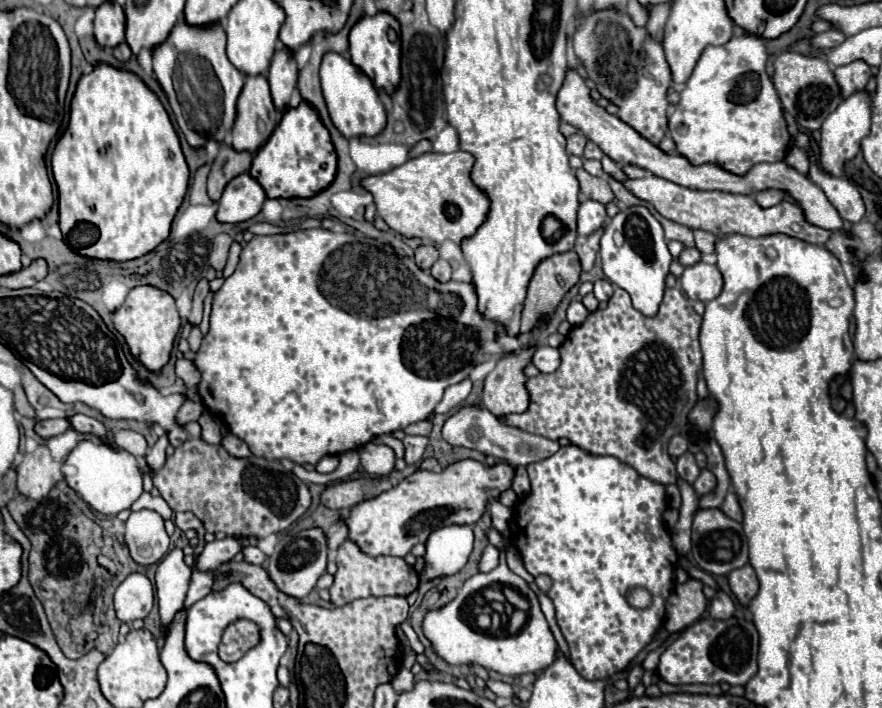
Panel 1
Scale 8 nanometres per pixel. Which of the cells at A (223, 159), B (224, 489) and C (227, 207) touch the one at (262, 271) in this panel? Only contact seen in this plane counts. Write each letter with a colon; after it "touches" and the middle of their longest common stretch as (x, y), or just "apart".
A: apart
B: touches (273, 459)
C: apart

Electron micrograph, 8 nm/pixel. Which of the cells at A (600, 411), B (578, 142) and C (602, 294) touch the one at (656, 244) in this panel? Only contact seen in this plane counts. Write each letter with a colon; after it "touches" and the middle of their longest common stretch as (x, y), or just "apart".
A: touches (635, 308)
B: apart
C: touches (610, 282)

